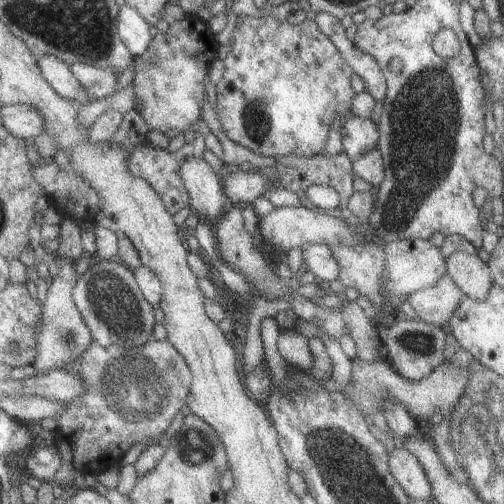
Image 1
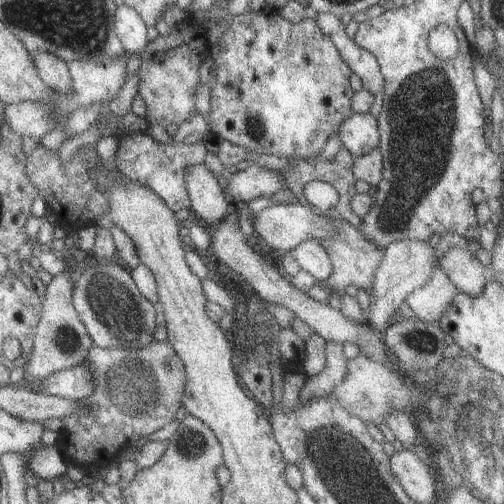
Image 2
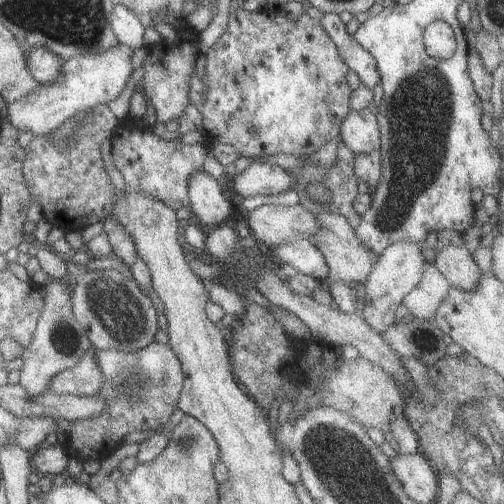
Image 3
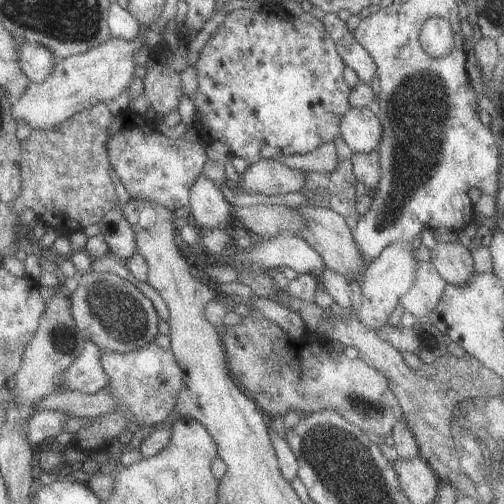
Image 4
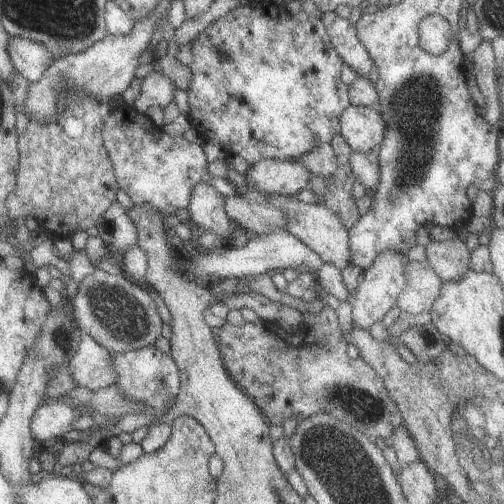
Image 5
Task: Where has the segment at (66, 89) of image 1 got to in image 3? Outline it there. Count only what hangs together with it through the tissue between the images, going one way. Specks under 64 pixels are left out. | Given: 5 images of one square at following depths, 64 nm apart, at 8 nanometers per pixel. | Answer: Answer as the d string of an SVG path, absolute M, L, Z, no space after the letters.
M31 48L25 52L27 70L39 84L51 84L59 78L59 70L63 60L49 52L47 48Z

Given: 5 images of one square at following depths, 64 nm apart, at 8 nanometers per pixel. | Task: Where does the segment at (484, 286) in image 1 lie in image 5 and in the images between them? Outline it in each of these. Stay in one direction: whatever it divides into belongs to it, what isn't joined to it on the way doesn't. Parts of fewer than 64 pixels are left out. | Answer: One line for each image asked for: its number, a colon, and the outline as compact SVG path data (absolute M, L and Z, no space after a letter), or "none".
2: M449 248L439 260L437 268L445 272L449 282L463 294L479 296L483 292L483 286L487 284L489 272L477 262L469 250L463 248Z
3: M437 246L435 252L435 260L433 260L435 268L439 270L439 274L451 284L451 288L459 288L459 290L467 290L471 292L477 284L477 280L481 278L471 254L465 250L465 246Z
4: M435 242L429 248L429 262L445 284L463 284L475 272L471 250L461 242Z
5: M459 232L455 234L453 240L443 240L443 242L427 242L425 246L425 260L433 274L439 280L457 280L463 270L469 268L471 254L465 248L465 244L459 238Z

